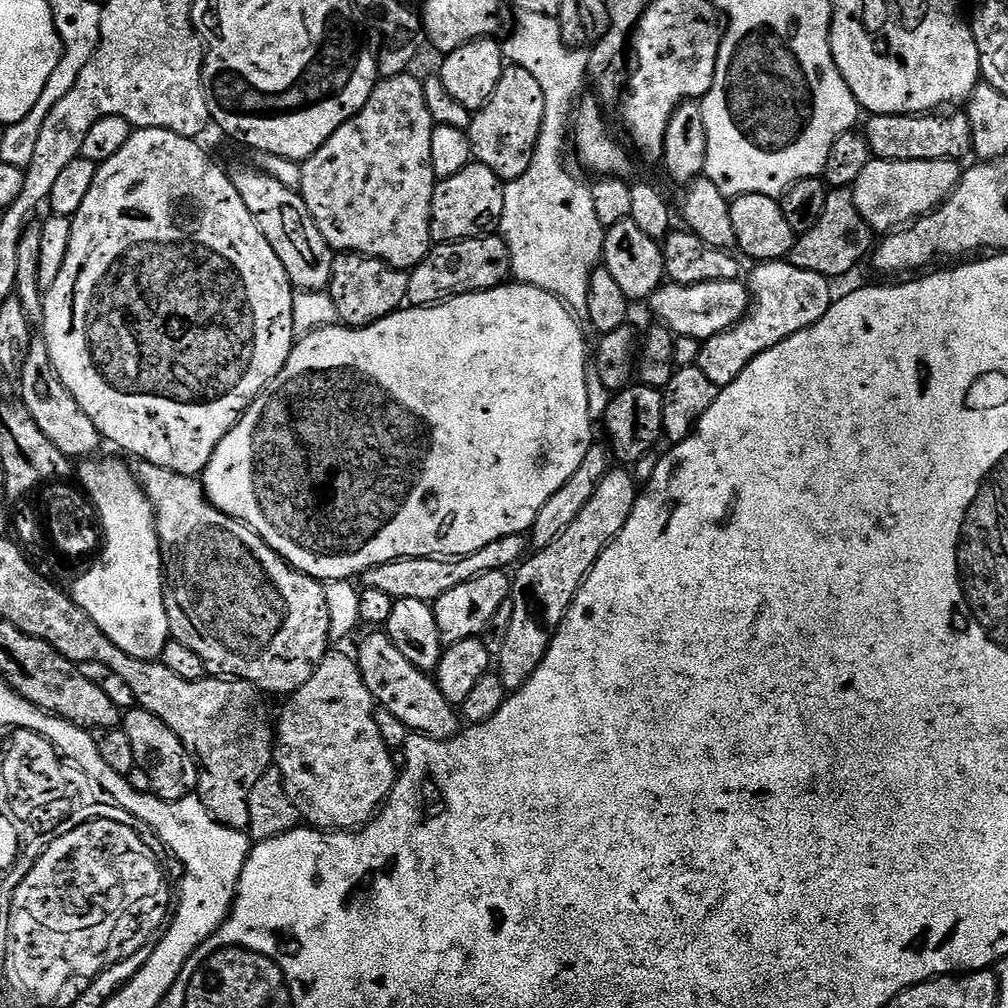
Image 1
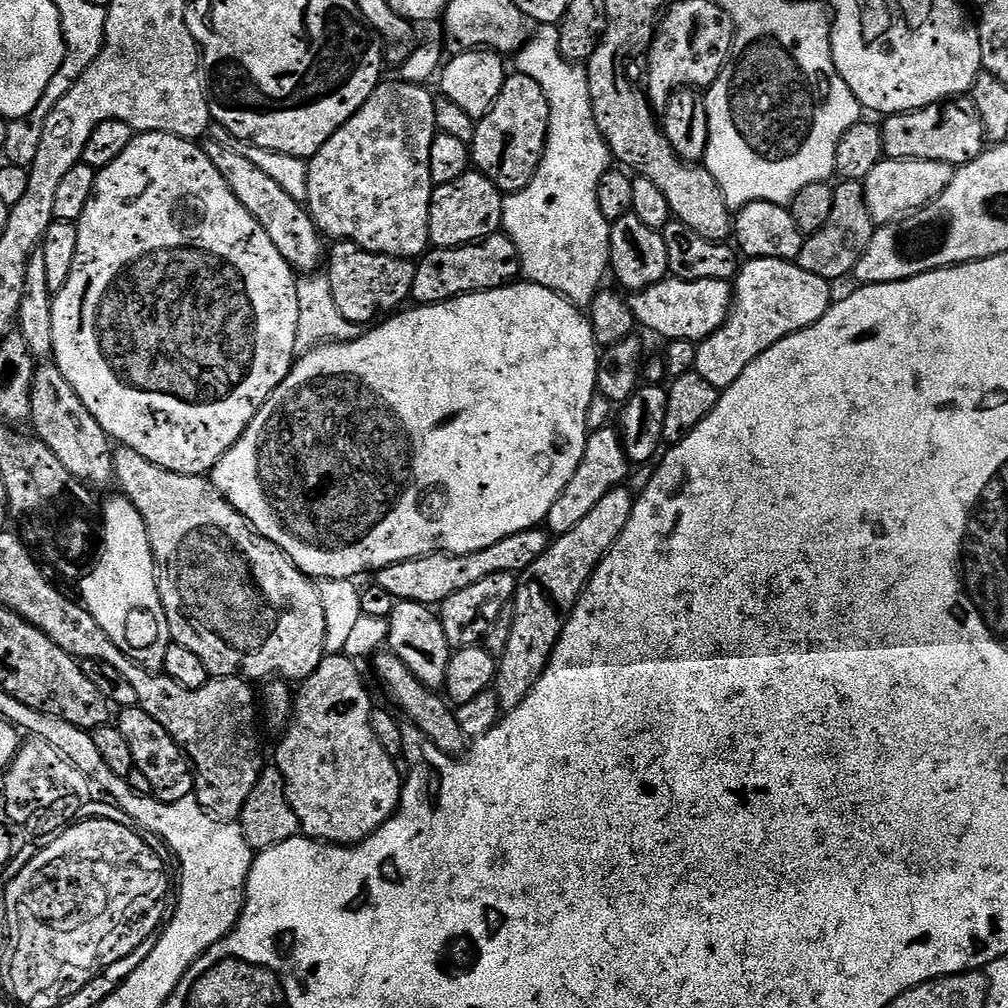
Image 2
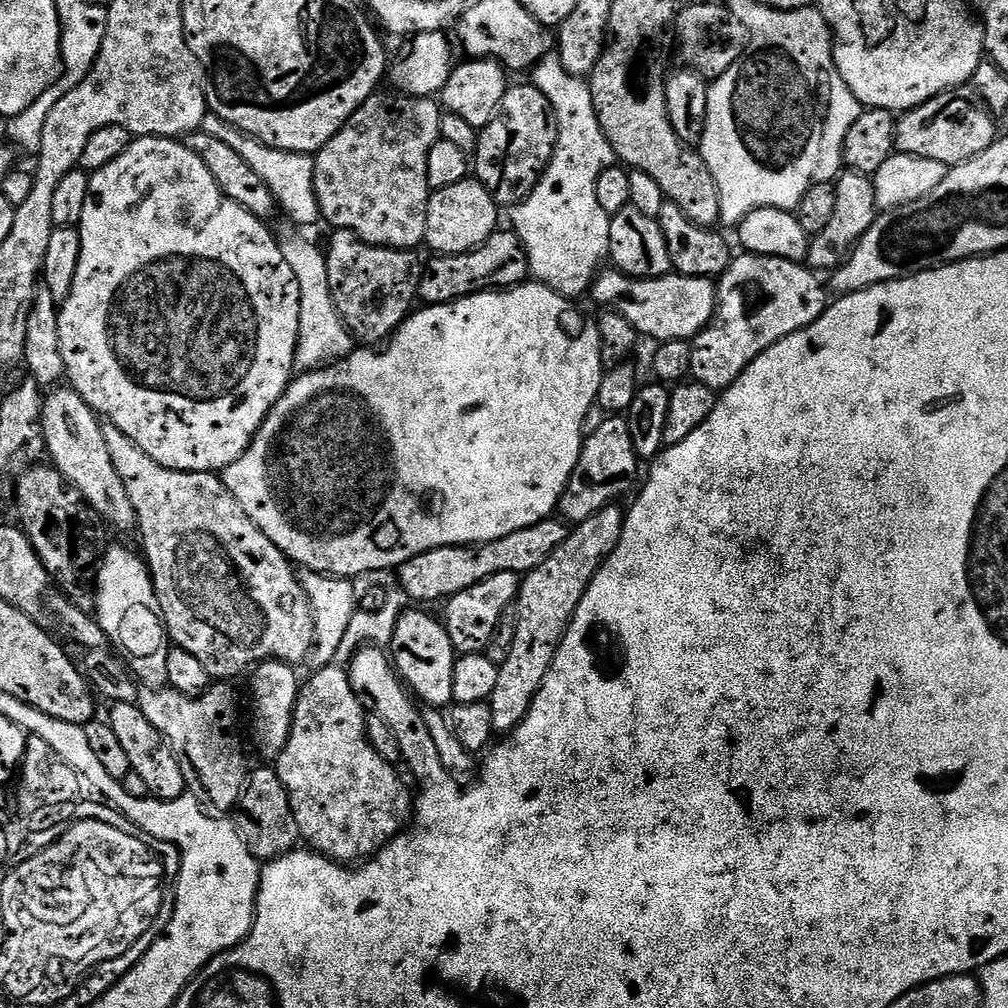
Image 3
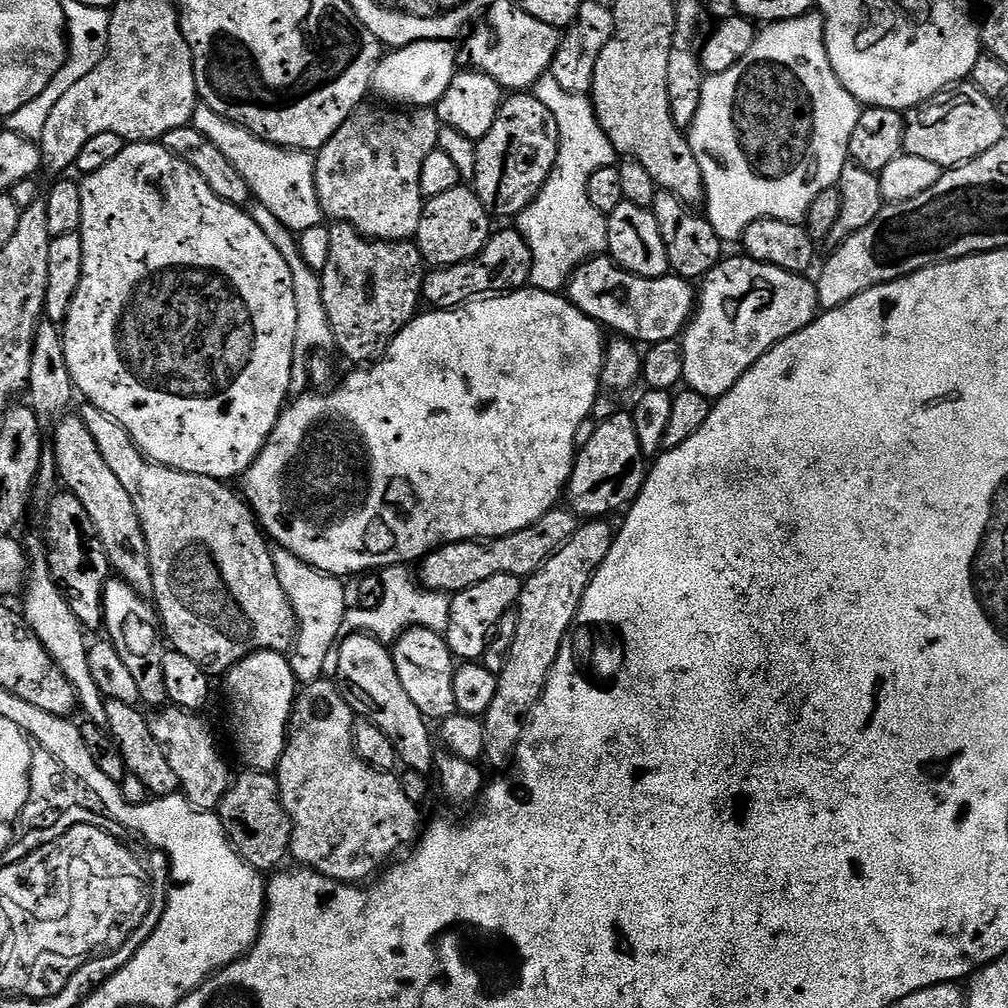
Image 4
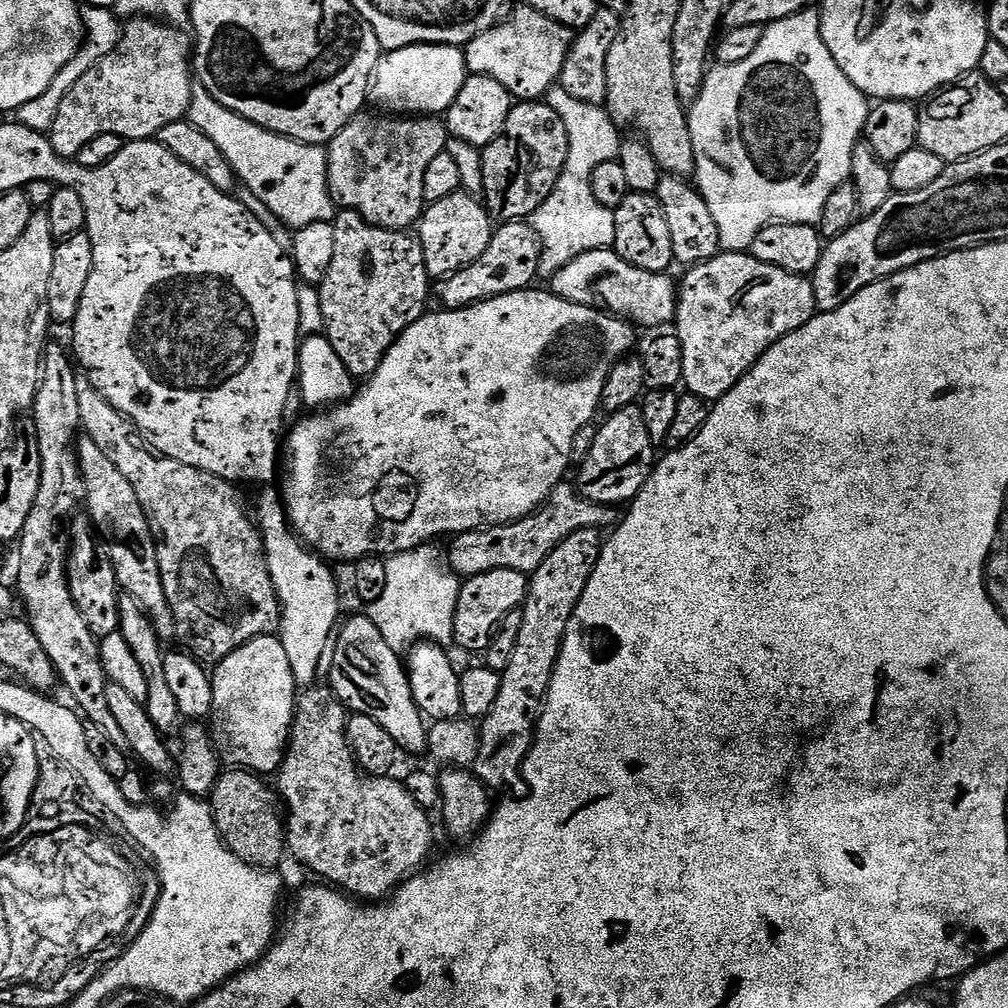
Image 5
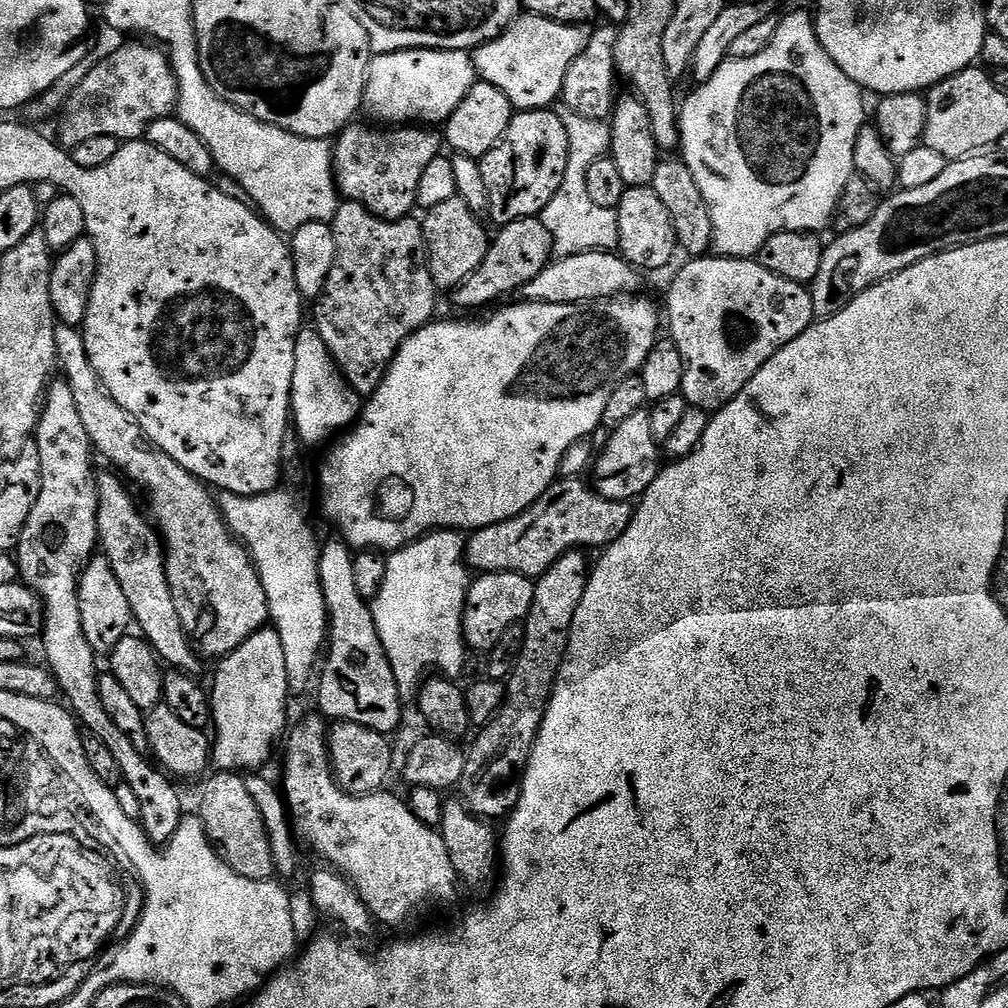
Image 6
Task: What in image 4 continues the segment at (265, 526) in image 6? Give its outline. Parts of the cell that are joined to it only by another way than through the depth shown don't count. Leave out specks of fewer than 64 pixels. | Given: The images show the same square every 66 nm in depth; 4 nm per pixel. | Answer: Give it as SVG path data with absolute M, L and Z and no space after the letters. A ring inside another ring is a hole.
M277 547L276 573L283 590L291 599L297 620L297 637L291 655L292 669L299 683L309 684L321 679L323 668L343 633L342 626L346 616L345 584L339 577L331 576L301 560L287 549ZM342 630L342 631L341 631Z

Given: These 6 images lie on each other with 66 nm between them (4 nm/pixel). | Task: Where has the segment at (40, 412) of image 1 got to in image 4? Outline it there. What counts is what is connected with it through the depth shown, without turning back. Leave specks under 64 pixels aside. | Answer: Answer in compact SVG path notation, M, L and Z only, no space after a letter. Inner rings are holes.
M65 414L59 417L54 427L56 462L68 482L67 489L76 493L78 502L86 506L86 514L90 514L90 522L94 522L98 530L98 538L113 569L137 592L147 593L152 586L150 546L146 544L146 534L138 518L138 510L134 510L134 502L126 486L122 486L118 474L114 474L114 470L110 470L110 466L106 464L106 458L102 458L98 442L94 442L94 434L86 430L86 422L79 414Z

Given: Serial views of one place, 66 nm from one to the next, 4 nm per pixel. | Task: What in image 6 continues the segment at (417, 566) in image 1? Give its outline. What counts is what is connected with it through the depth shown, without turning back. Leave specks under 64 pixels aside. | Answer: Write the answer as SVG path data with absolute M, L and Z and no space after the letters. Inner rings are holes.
M560 478L542 494L542 498L534 506L530 506L522 514L509 520L498 522L494 526L475 529L466 540L466 564L477 573L517 572L523 576L539 578L562 554L573 550L603 549L612 544L630 526L633 505L626 500L611 500L597 494L595 487L584 485L580 478Z

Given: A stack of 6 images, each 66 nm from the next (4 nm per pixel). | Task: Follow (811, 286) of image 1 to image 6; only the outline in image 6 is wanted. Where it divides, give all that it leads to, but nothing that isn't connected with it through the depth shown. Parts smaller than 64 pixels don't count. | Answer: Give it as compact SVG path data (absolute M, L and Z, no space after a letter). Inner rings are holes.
M709 254L689 259L676 272L668 288L666 324L672 327L670 339L677 344L684 359L682 395L693 408L715 414L725 408L742 386L774 358L782 346L794 342L817 319L811 291L798 282L790 282L762 266L752 258L733 258Z

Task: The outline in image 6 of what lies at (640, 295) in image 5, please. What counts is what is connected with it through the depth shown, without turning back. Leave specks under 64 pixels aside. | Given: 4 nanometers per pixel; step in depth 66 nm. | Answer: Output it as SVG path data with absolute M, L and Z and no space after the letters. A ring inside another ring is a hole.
M615 251L583 252L553 259L552 263L544 267L542 274L538 274L538 278L530 278L530 282L526 282L522 296L530 304L579 304L609 300L611 296L635 293L635 288L640 284L640 276L641 273Z

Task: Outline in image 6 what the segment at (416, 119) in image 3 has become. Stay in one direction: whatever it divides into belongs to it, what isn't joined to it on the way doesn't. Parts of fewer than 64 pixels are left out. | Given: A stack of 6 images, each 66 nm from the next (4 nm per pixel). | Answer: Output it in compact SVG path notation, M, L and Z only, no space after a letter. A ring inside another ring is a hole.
M356 122L345 128L344 131L339 133L334 140L334 147L332 149L332 175L336 178L337 193L339 193L345 201L353 200L362 206L366 206L366 210L370 210L373 214L380 216L384 220L403 220L409 215L409 213L411 213L408 211L413 211L413 209L416 208L416 199L418 198L418 181L422 178L422 173L426 170L427 164L434 162L434 158L441 155L441 137L437 135L437 133L436 137L435 134L432 133L435 131L429 130L424 126L372 126L376 128L367 128L366 125L360 123L361 122Z

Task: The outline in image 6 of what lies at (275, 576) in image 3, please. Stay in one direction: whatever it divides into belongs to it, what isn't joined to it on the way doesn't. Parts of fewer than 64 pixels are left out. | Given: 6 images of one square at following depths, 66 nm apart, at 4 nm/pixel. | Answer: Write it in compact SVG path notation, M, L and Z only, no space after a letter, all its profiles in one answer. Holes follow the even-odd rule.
M57 325L54 346L56 363L61 369L64 367L63 379L67 380L70 391L78 401L78 414L86 426L86 434L90 434L93 449L99 455L101 452L113 464L109 465L117 473L123 474L133 485L136 483L138 487L145 488L149 498L152 499L153 506L156 507L154 524L162 537L166 574L170 582L174 606L178 606L178 618L182 622L184 632L205 657L206 655L216 656L215 658L227 656L229 652L242 646L246 638L250 638L265 627L270 620L266 590L260 581L260 571L252 561L251 551L232 535L213 489L182 466L178 466L174 458L170 458L163 450L156 447L142 430L142 426L138 426L130 410L122 410L122 406L114 402L102 378L98 378L94 366L90 366L90 354L86 350L83 331L80 328Z

